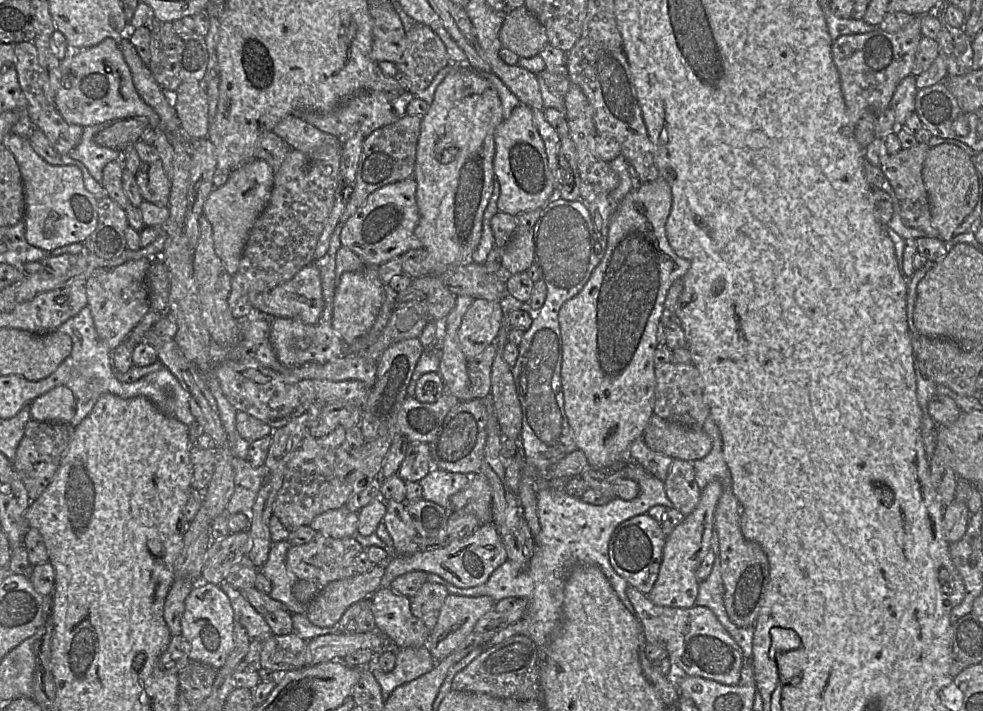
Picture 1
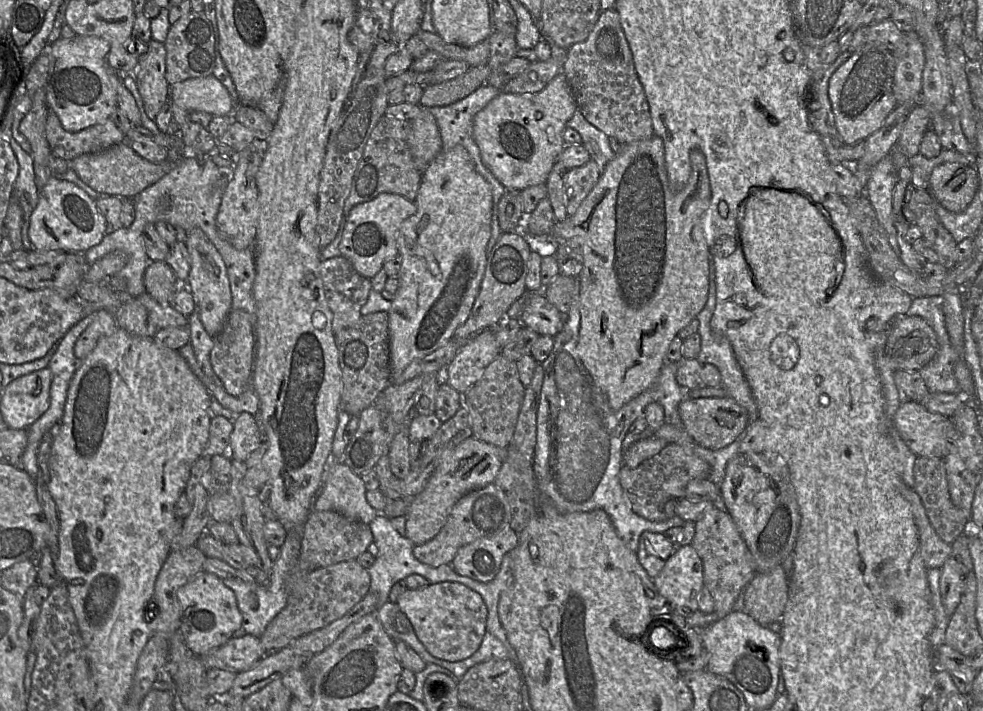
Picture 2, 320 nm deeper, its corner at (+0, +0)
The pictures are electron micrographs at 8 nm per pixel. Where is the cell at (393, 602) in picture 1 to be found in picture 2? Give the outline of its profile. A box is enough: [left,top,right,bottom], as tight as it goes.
[397,582,488,662]

